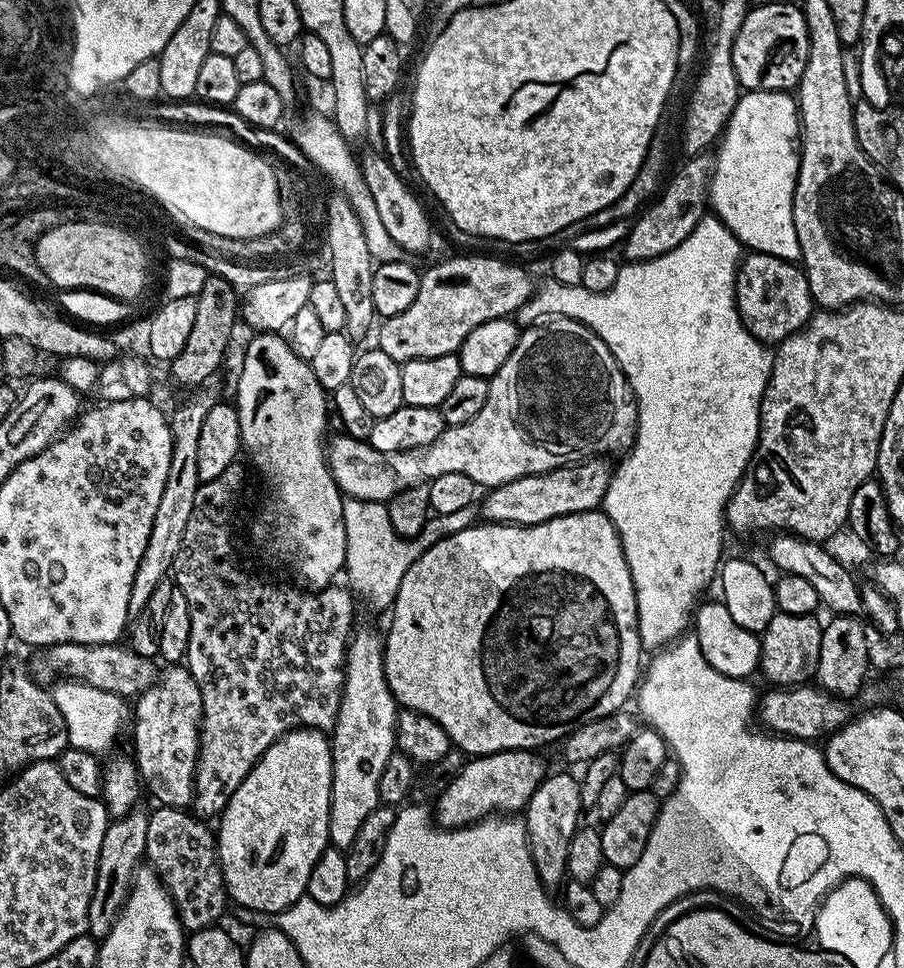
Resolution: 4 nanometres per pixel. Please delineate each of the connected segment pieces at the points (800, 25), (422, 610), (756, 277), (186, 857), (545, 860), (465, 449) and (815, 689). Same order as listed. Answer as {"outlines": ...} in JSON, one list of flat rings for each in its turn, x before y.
{"outlines":[[[760,4,749,7,746,18,738,30,738,38,734,38,732,61,734,74,738,78,741,89,749,92,770,90,771,92,787,92,795,89,802,78,802,70,806,70,806,58,810,54,810,38,806,30,806,18,803,7,792,4]],[[600,510,570,514,541,524,477,522,466,530,458,530,458,534,450,534,445,540,427,548,412,563,410,570,406,570,390,615,392,621,388,624,388,636,386,632,383,641,384,677,392,697,397,705,434,718,434,722,446,730,453,745,468,752,469,757,505,750,540,750,543,744,563,741,578,726,621,711,631,696,633,699,642,676,642,649,630,566,626,562,618,530]],[[749,251,736,271,736,309,754,338,769,346,779,345,781,340,800,331,814,315,814,301,803,267,791,260]],[[163,806,153,807,151,811,148,812,148,825,146,826,146,850,144,851,147,863,150,865,153,872,159,876,160,881,164,883,164,888,171,894,172,901,176,903,176,913,180,915,180,924,189,933,197,932,203,928,213,927,217,923,216,920,224,912,224,907,229,907,230,897,224,888,224,879,222,878,222,870,220,869,220,859,216,857,216,838,213,829,207,828,205,821,203,819,197,818,191,811,185,810,183,808,165,808]],[[552,773,547,775,539,784,538,790,528,799,528,804,524,809,528,848,531,850,534,866,538,870,538,878,544,885,560,886,565,883,568,876,567,851,576,829,580,826,578,818,583,810,580,781,575,775,552,775]],[[553,316,525,327,521,331,510,358,506,358,506,362,502,362,502,370,498,370,490,377,488,385,490,386,490,394,486,394,486,406,482,406,482,410,478,410,478,414,474,414,474,418,470,418,470,422,466,422,462,426,445,427,443,434,438,438,434,438,434,442,430,442,425,448,411,448,405,452,387,452,386,450,378,450,367,440,356,440,347,434,339,434,340,436,334,437,333,440,331,437,330,443,326,448,328,469,332,471,332,477,335,478,341,493,345,497,354,500,387,502,393,496,398,495,400,492,405,492,408,488,418,488,427,485,429,480,438,478,438,474,466,474,466,478,474,478,474,482,481,489,491,490,497,488,499,484,514,482,523,476,542,474,555,468,562,468,566,464,583,462,595,457,597,454,608,454,604,452,621,451,620,453,623,453,633,443,636,435,636,398,632,395,632,388,628,384,623,370,620,369,619,362,614,358,614,354,610,354,610,346,606,346,606,342,602,342,602,338,598,338,598,334,594,334,594,330,590,330,585,324,578,322,574,318]],[[805,682,795,686,772,686,769,692,759,697,758,720,769,733,778,736,791,736,794,740,806,740,809,742,827,738,839,728,843,728,850,719,847,699,834,696,831,692,825,692,819,686,813,686]]]}

